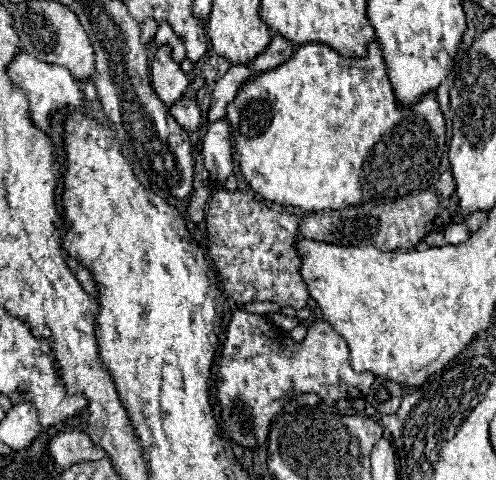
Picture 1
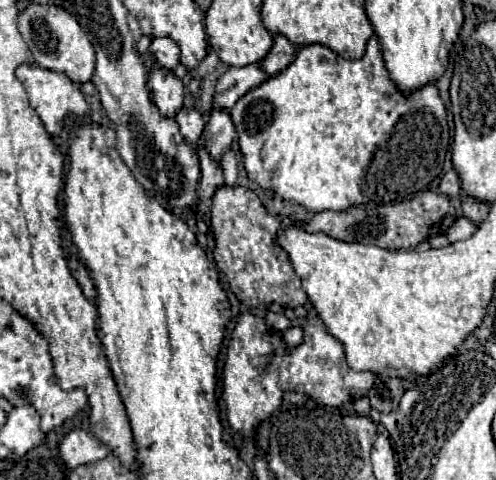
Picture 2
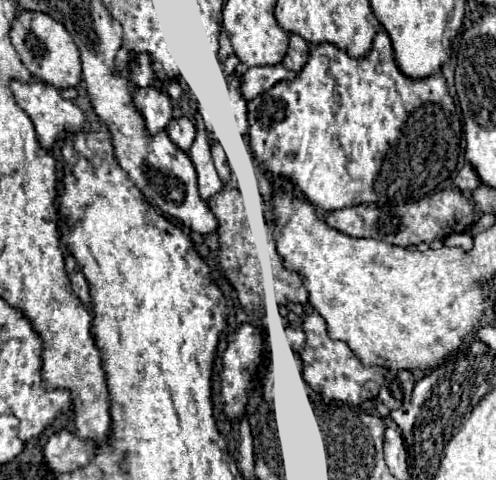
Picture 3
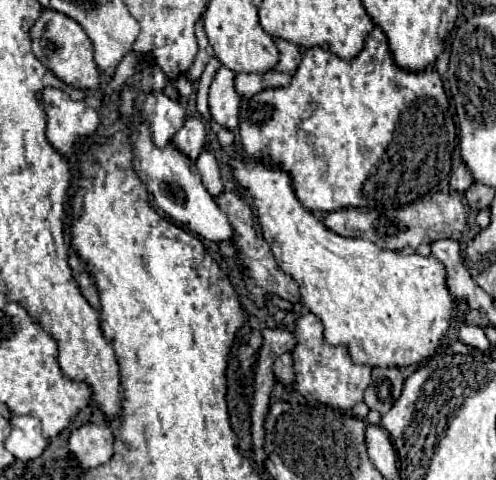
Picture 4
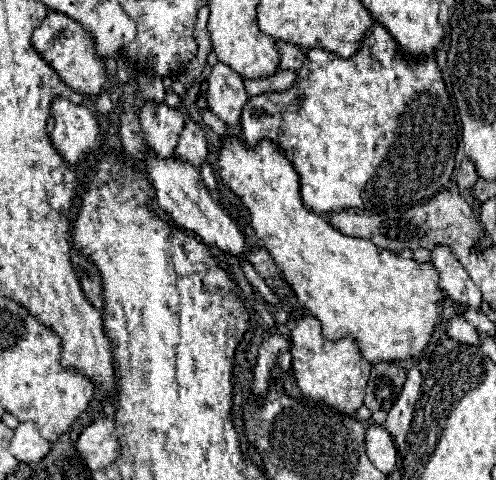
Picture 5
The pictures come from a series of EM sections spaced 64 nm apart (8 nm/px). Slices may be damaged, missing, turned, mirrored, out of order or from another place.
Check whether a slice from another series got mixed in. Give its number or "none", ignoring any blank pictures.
none

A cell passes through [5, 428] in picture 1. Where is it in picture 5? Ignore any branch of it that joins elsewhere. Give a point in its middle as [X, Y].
[26, 445]

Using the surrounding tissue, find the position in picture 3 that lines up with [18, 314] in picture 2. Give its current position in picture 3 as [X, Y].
[15, 315]

